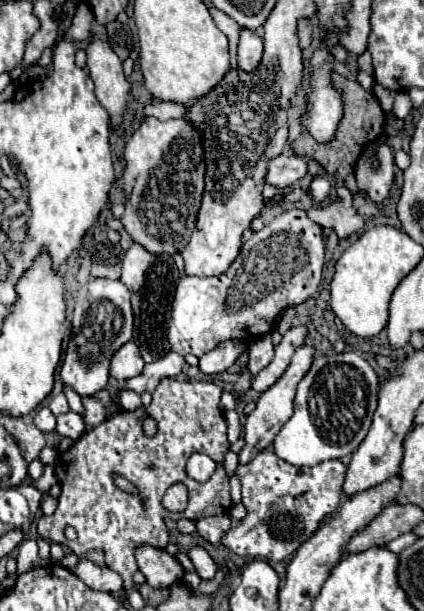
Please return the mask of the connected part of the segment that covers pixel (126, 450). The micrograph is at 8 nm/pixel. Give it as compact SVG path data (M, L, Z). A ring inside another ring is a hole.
M169 377L157 385L149 407L135 411L119 409L91 431L85 431L67 453L61 451L57 455L55 475L61 485L59 505L51 517L37 521L39 537L67 545L79 557L91 549L101 549L107 567L117 571L123 577L125 589L129 589L129 577L133 577L135 569L135 549L141 545L167 547L169 533L163 521L165 517L203 519L227 513L231 509L231 497L223 457L229 449L229 441L227 423L219 409L221 393L223 389L209 381L177 381ZM145 415L157 423L153 437L143 431ZM193 453L205 453L217 463L215 473L205 483L197 483L185 473L185 463ZM115 473L129 479L139 493L119 489L111 479ZM175 483L183 483L189 491L189 505L181 513L169 513L161 505L161 497ZM69 525L77 531L75 541L65 539L65 527Z

